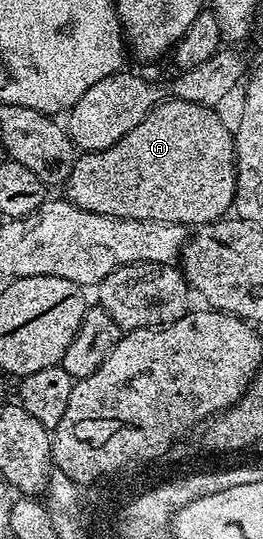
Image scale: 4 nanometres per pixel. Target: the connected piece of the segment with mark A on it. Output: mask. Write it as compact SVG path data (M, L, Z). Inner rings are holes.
M169 99L158 103L144 119L128 131L119 142L112 144L107 150L96 150L94 152L83 152L75 160L70 178L64 186L65 196L76 207L84 211L92 211L109 217L127 217L137 221L163 221L164 223L176 223L187 227L207 225L210 221L221 221L231 212L234 203L234 192L236 191L236 163L234 162L234 133L222 122L222 117L213 108L202 106L200 103L192 103Z

